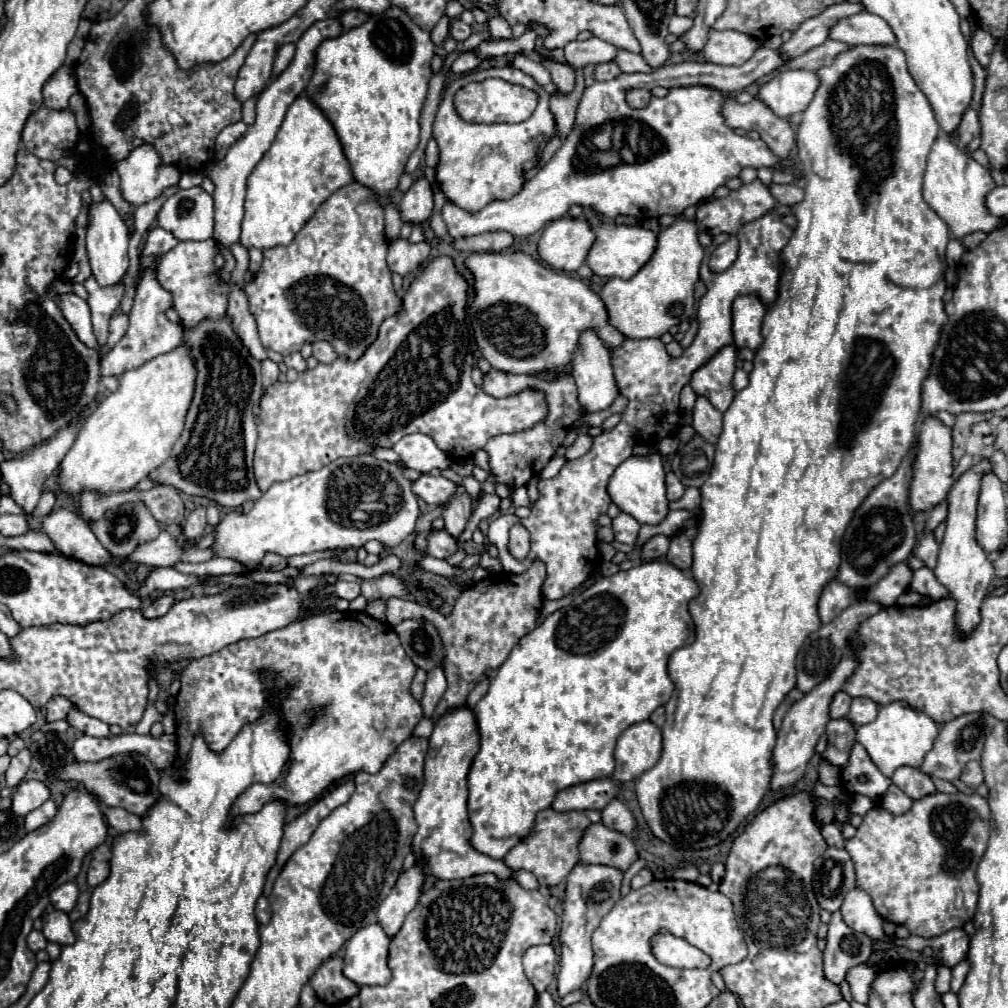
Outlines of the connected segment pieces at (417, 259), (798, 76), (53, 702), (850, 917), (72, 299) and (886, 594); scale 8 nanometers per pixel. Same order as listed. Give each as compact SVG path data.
M395 238L389 246L389 254L387 254L387 264L391 268L391 272L397 272L401 276L417 270L431 252L431 242L423 240L423 242L409 242L403 238Z
M807 70L781 72L775 80L767 82L759 90L759 100L765 102L779 118L789 118L795 112L803 112L813 100L819 86L819 78Z
M55 696L47 702L45 710L47 710L47 722L53 722L53 720L63 720L67 716L67 712L73 708L71 700L65 698L65 696Z
M859 888L847 892L841 906L841 914L843 914L843 922L855 932L863 932L875 940L885 940L884 931L881 929L884 920L875 912L867 892Z
M61 294L59 300L61 300L63 316L65 316L67 322L73 326L77 338L79 338L85 346L89 346L89 348L101 352L101 346L99 346L99 342L97 342L97 338L95 338L95 334L93 334L91 310L89 310L87 302L81 300L81 298L75 296L75 294Z
M901 562L901 564L893 566L889 570L889 574L885 578L881 578L873 588L865 590L861 594L861 598L881 602L883 606L893 606L897 596L901 596L909 588L911 578L913 578L913 570L909 568L907 562Z

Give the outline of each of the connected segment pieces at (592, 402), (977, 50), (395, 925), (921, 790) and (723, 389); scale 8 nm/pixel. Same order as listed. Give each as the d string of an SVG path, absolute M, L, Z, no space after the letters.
M585 330L579 338L579 344L575 348L573 354L573 366L571 366L571 374L577 382L579 388L579 402L583 404L585 412L599 412L605 410L607 406L611 406L611 402L619 396L619 390L615 386L615 378L613 378L613 368L611 368L611 352L605 346L605 342L597 336L595 330Z
M979 28L979 30L975 32L973 40L971 40L971 48L973 48L973 54L975 54L977 62L979 62L983 68L987 68L987 64L989 64L989 60L991 60L991 54L993 54L993 48L995 48L993 36L991 36L989 32L985 32L985 30Z
M419 862L399 874L397 884L393 886L393 890L383 900L377 912L377 922L389 936L395 936L395 932L399 932L405 916L417 906L425 880L427 880L425 868Z
M903 766L891 776L891 782L897 784L913 800L919 800L937 792L933 780L927 774L923 774L919 768Z
M721 348L705 366L695 370L691 378L691 388L695 394L705 396L719 412L725 412L735 396L733 374L735 374L735 348Z

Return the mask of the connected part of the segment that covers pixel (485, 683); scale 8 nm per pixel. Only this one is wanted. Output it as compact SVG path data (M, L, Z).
M485 678L485 680L481 680L475 688L473 688L473 692L469 694L469 698L467 698L467 704L473 708L485 694L487 694L487 690L489 690L489 682L491 682L491 678Z

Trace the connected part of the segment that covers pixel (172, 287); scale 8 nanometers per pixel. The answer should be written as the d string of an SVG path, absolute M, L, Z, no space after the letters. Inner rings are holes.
M185 240L179 242L171 252L163 254L157 264L157 280L159 284L171 292L173 310L179 314L179 324L189 330L199 322L211 318L221 320L227 316L227 300L229 300L229 282L219 278L219 270L215 266L215 240Z

